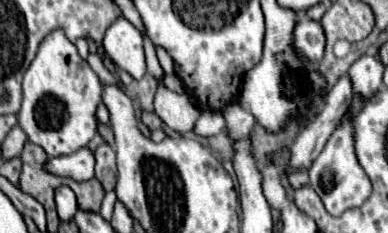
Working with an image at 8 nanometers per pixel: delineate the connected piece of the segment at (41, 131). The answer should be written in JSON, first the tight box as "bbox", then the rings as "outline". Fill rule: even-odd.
{"bbox":[18,31,102,157],"outline":[[[54,31],[52,35],[44,39],[44,43],[38,49],[36,59],[32,61],[30,69],[24,73],[22,89],[24,89],[24,99],[22,99],[22,107],[18,113],[18,125],[28,135],[28,141],[32,141],[34,145],[40,145],[48,157],[72,155],[78,149],[88,145],[88,141],[96,133],[94,111],[102,97],[102,85],[98,77],[94,75],[94,71],[88,67],[88,63],[80,59],[80,55],[76,53],[76,47],[66,39],[62,31]]]}

